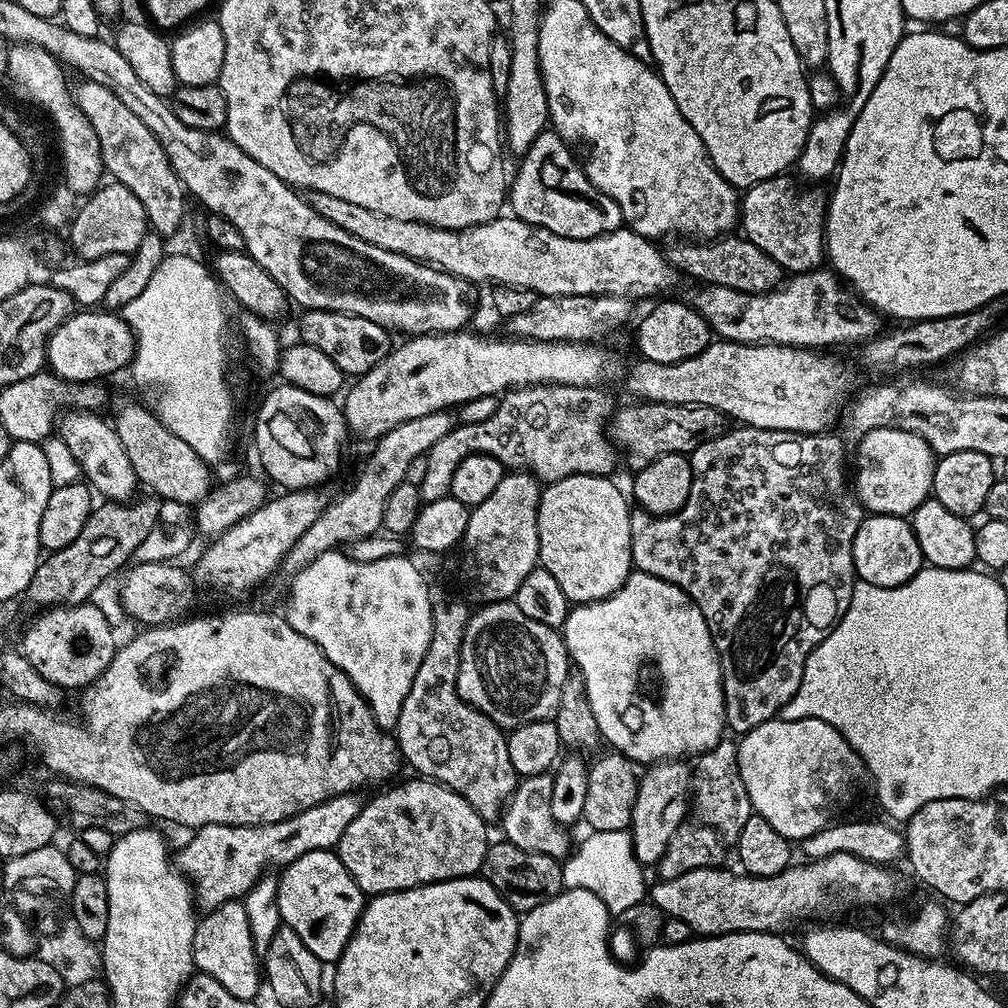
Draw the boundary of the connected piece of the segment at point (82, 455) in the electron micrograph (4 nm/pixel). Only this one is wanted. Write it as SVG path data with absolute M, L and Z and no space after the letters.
M83 410L65 411L58 420L58 436L66 442L66 446L70 446L70 454L74 454L83 479L97 493L100 491L104 498L112 502L128 502L137 495L134 466L130 464L126 450L122 450L115 427L109 421L107 424L100 414Z

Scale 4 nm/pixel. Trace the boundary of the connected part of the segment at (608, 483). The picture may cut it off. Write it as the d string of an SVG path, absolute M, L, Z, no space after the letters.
M571 476L570 478L562 478L558 482L547 485L540 493L540 509L538 510L539 563L547 572L554 574L554 582L558 582L558 586L562 586L562 594L566 594L566 598L573 605L593 604L595 600L605 600L607 596L612 596L620 589L633 571L632 547L630 546L630 518L632 512L630 507L628 508L629 497L625 496L620 493L619 486L608 476Z

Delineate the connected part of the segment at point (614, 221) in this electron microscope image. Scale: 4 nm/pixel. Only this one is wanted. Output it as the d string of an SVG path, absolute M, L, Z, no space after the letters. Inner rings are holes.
M551 130L540 132L538 138L534 138L534 142L524 153L519 164L520 169L517 170L516 176L514 172L510 180L510 212L516 219L525 220L527 224L533 224L550 230L554 234L562 234L566 238L575 240L604 236L608 232L615 232L624 224L624 215L620 213L618 202L614 202L614 198L610 198L598 186L590 182L587 171L576 165L571 150L560 141L558 133Z

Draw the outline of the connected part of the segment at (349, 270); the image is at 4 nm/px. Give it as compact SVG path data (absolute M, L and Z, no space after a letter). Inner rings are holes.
M243 152L240 155L240 188L228 188L224 196L204 196L203 207L209 213L225 216L238 230L244 239L244 247L249 256L278 282L289 297L292 296L301 305L301 309L321 308L331 312L345 312L355 314L362 318L370 318L370 322L378 322L383 328L400 332L408 332L413 337L425 334L443 334L446 332L459 332L472 316L472 304L468 301L469 281L451 276L431 264L419 260L412 260L390 249L382 249L373 244L367 244L356 236L350 235L346 230L326 222L310 207L295 187L289 185L287 180L280 180L266 166L254 162ZM360 264L373 264L384 275L384 284L377 288L356 288L360 284Z

